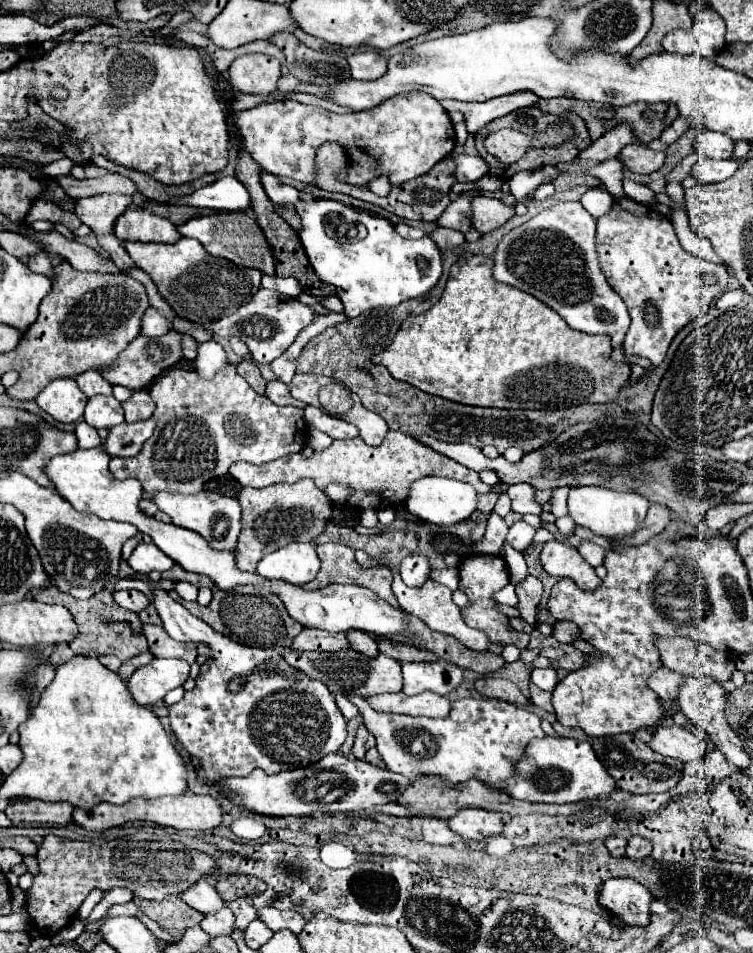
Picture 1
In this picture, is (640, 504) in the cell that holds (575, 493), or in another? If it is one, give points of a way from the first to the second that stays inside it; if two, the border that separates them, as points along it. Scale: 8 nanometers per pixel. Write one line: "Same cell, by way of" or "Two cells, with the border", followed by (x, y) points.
Same cell, by way of (605, 506)

